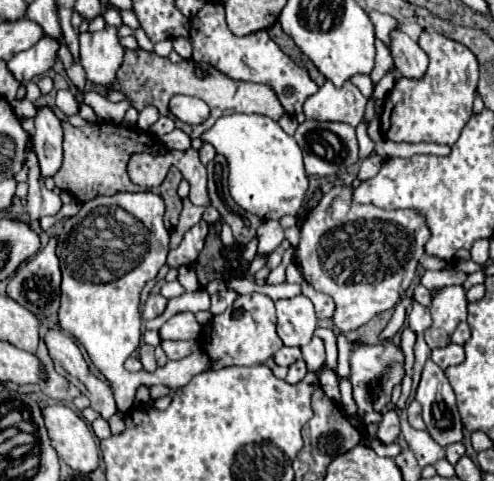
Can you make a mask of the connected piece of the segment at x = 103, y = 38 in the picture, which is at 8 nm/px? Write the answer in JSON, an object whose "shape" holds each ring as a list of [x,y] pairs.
{"shape":[[[106,26],[100,32],[80,34],[80,64],[92,84],[112,88],[116,74],[124,60],[124,46],[120,44],[118,28]]]}

